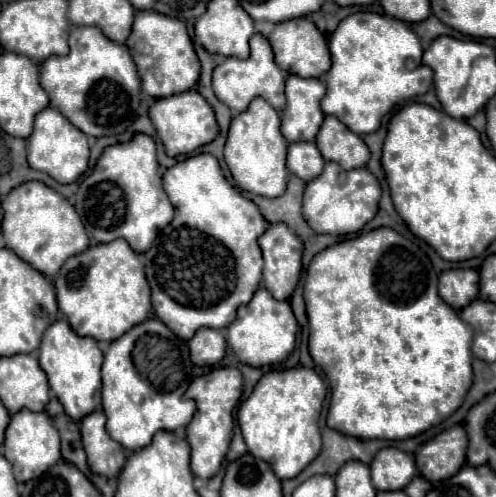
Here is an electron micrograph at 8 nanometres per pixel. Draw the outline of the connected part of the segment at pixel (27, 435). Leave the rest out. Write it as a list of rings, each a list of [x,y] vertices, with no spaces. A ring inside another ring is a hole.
[[[19,411],[17,415],[11,415],[11,423],[5,431],[5,443],[1,447],[1,453],[13,465],[15,479],[29,481],[29,479],[45,473],[51,465],[55,465],[61,459],[59,433],[53,427],[53,423],[45,411]]]

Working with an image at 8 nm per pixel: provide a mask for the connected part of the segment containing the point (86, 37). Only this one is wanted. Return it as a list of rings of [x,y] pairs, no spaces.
[[[73,27],[69,33],[69,55],[57,57],[51,55],[41,65],[41,87],[49,95],[49,105],[59,109],[77,129],[85,131],[87,135],[101,137],[101,135],[117,135],[127,129],[131,121],[139,115],[139,91],[141,81],[137,75],[137,67],[129,55],[129,49],[125,45],[113,43],[111,39],[105,39],[99,27]]]

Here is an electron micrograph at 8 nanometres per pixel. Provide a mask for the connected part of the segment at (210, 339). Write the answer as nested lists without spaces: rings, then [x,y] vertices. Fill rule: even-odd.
[[[203,327],[187,341],[189,357],[195,365],[215,365],[225,355],[225,337],[217,329]]]

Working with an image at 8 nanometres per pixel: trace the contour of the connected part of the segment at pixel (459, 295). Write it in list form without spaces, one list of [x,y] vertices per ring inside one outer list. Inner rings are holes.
[[[449,269],[439,275],[439,295],[453,309],[463,309],[479,293],[479,273],[475,269]]]

